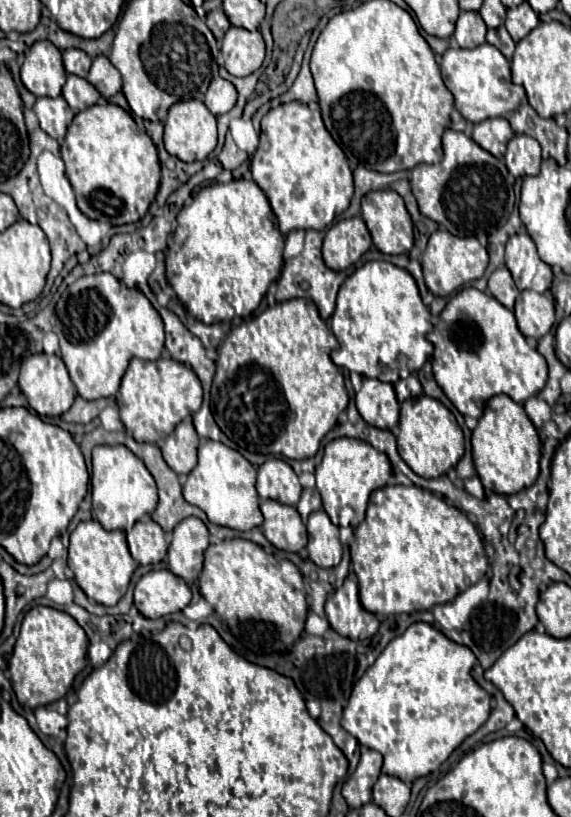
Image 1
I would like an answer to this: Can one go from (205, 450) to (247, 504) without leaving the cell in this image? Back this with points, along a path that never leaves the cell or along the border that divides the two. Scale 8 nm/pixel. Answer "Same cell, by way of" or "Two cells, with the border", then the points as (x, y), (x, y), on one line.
Same cell, by way of (230, 496)

